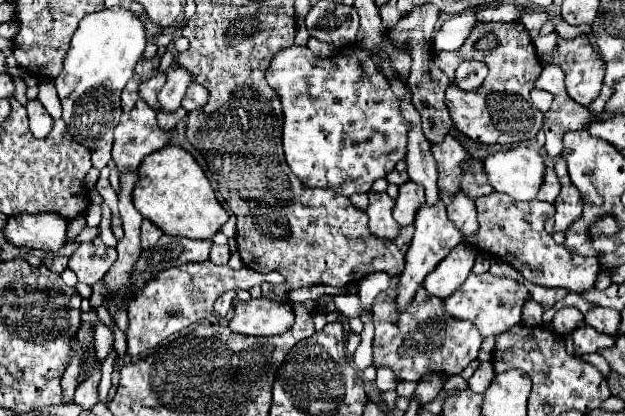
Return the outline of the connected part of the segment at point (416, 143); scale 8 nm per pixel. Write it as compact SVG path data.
M404 103L402 111L406 119L412 119L412 131L408 133L408 159L406 159L408 169L406 171L414 183L420 183L426 189L426 201L436 203L440 201L438 187L436 187L436 163L430 153L430 143L428 139L424 139L420 131L420 115L414 107L408 107L408 103Z

